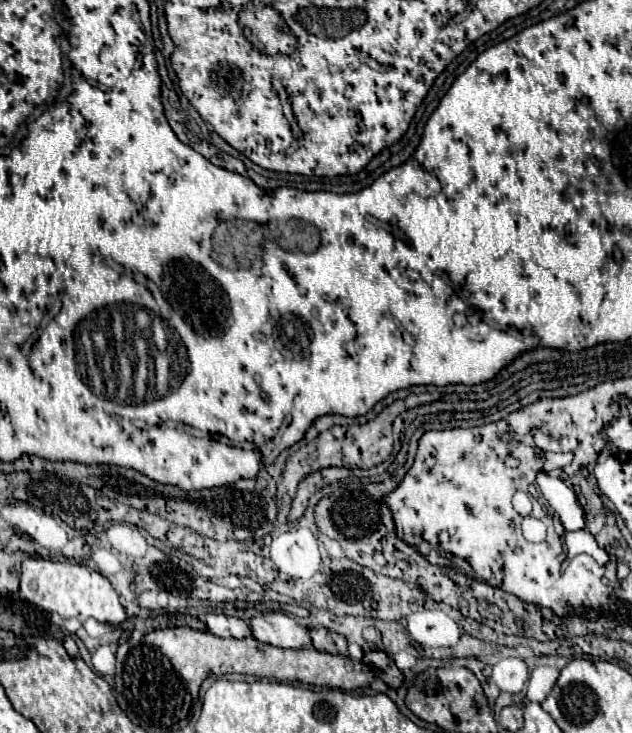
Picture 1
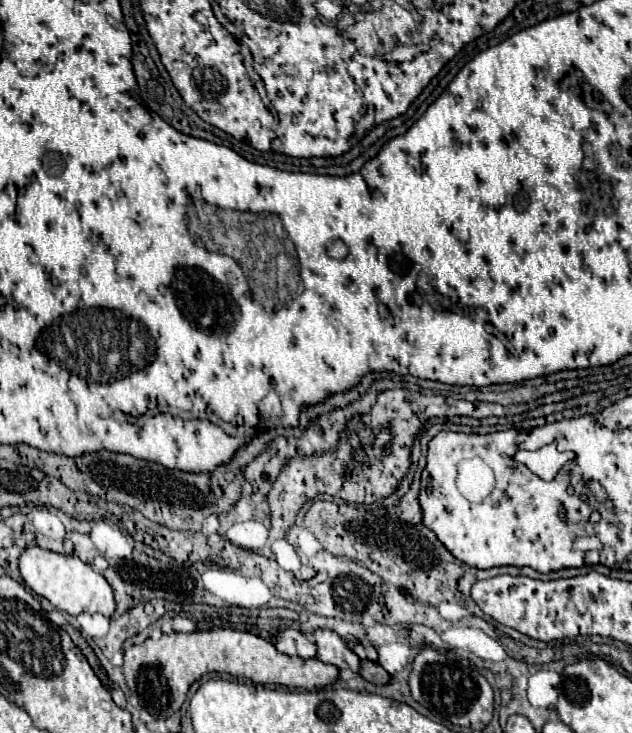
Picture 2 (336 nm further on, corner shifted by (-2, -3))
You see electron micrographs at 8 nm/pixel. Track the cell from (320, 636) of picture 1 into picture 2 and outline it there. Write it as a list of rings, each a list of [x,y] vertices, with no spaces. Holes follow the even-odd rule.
[[[368,660],[362,662],[358,674],[372,684],[386,684],[390,680],[390,674],[384,672],[384,668],[380,668],[380,664],[374,664],[374,662],[368,662]]]

